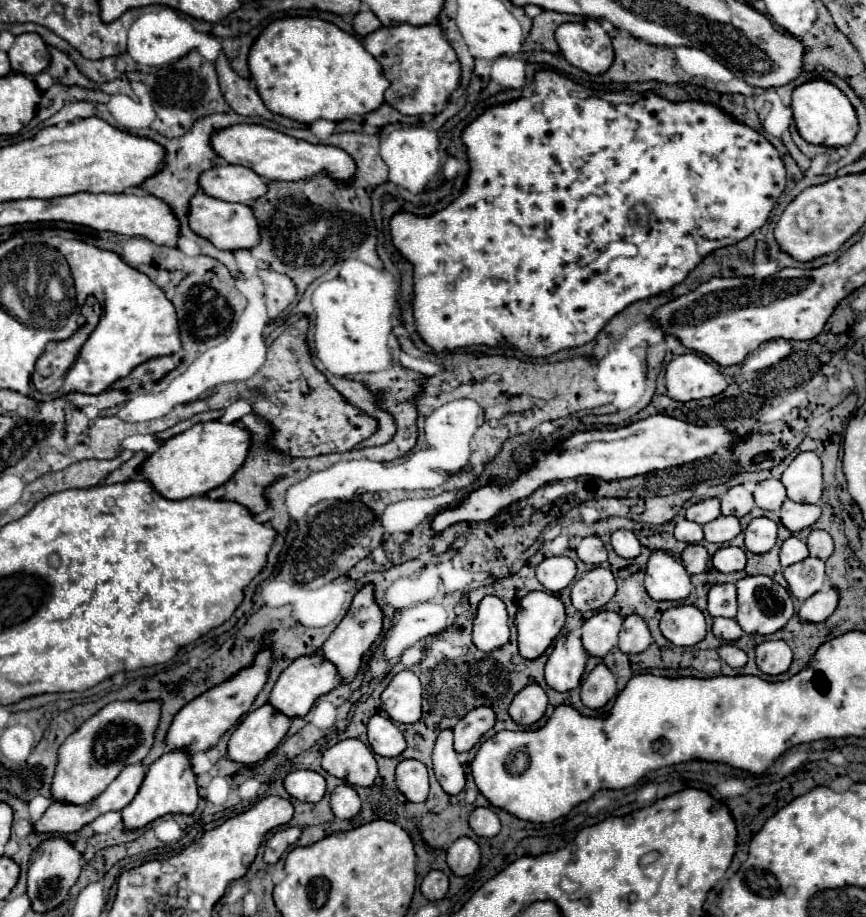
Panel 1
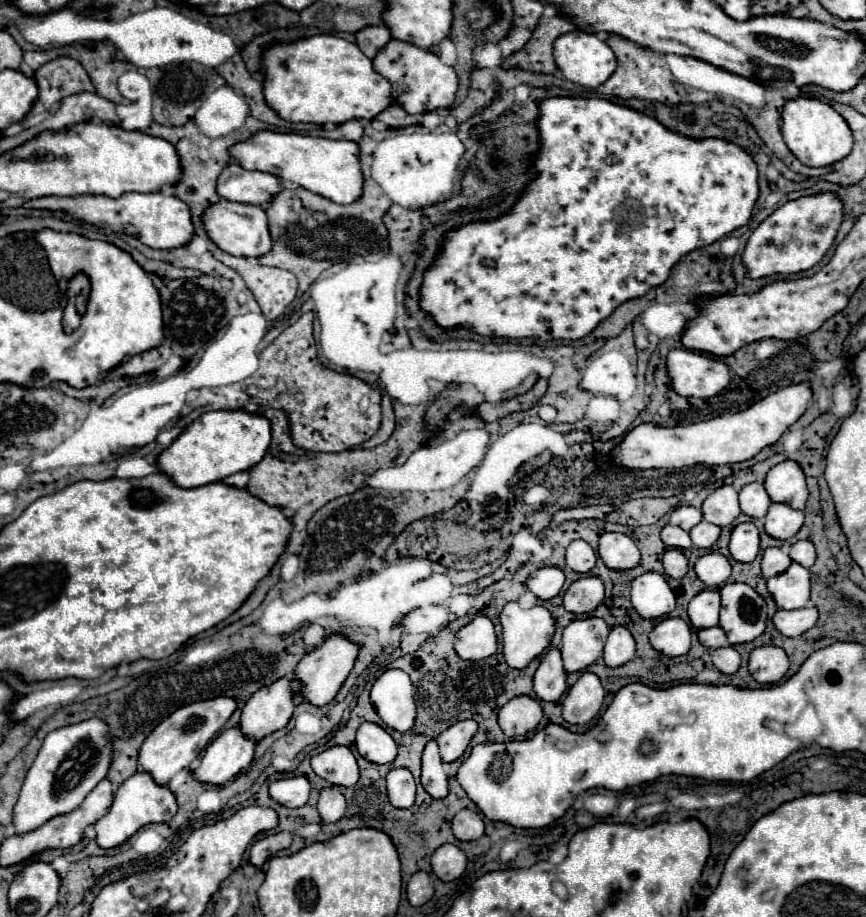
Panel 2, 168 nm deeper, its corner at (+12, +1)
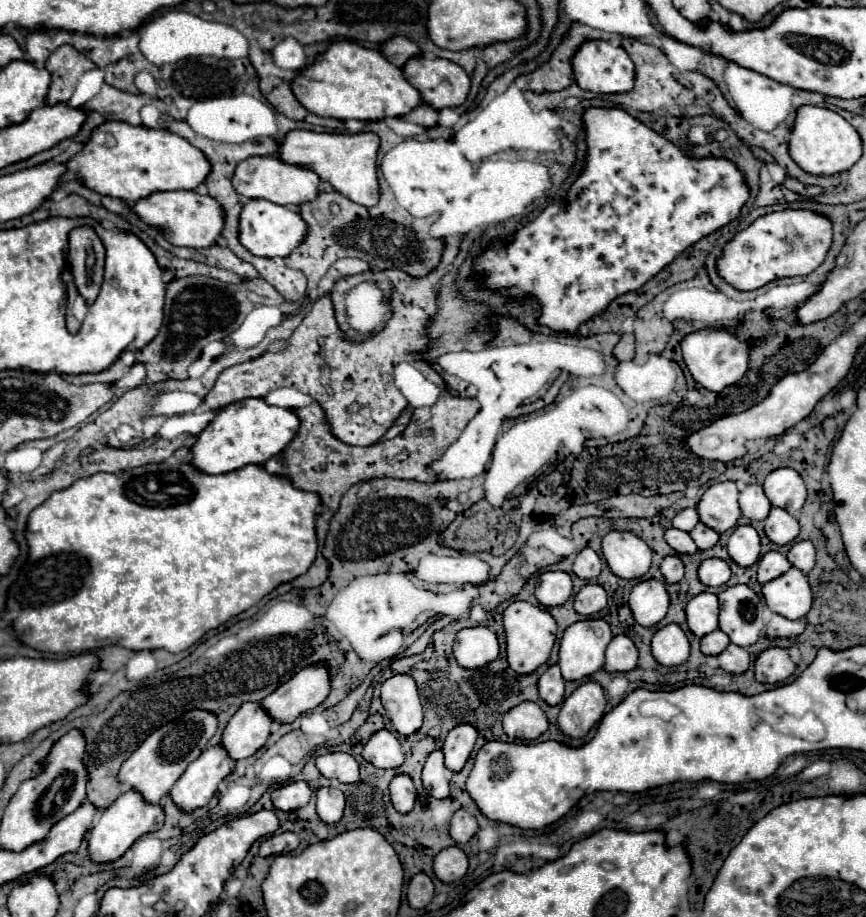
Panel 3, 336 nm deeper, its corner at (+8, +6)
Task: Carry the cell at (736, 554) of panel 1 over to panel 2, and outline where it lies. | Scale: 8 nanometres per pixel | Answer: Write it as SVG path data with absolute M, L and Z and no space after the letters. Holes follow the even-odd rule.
M706 553L702 555L696 565L694 565L694 571L698 575L698 579L708 585L708 587L720 587L722 583L728 581L730 577L730 563L724 555L720 553Z

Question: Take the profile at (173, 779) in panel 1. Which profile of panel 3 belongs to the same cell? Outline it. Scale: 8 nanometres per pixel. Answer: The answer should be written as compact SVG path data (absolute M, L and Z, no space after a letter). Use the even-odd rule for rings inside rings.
M126 790L108 808L100 812L96 826L88 836L88 850L94 862L112 862L120 858L142 834L156 832L164 826L164 808L160 804L148 804L136 790Z

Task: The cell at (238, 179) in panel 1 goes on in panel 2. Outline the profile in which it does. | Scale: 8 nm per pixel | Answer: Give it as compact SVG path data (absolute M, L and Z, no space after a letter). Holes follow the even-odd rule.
M230 163L218 177L218 195L238 203L250 205L268 205L284 187L280 177L262 173L262 171L248 171L238 163Z

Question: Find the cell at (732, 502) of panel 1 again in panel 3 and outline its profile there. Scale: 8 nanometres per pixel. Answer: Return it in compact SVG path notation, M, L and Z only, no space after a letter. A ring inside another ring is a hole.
M720 482L710 486L698 502L698 514L700 522L714 528L716 532L734 528L738 518L742 516L736 482Z

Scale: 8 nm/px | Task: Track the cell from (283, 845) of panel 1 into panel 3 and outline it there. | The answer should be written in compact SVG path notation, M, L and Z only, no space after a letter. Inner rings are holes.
M282 832L272 834L260 844L260 856L276 856L276 854L288 854L298 846L298 836L294 832Z

